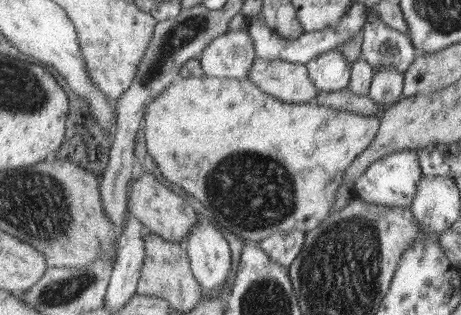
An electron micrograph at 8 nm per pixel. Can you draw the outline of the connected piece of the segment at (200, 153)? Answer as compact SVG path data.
M206 74L201 77L178 78L170 83L156 98L149 102L143 118L147 151L159 166L164 180L170 186L184 188L188 194L198 198L212 214L216 214L215 218L222 226L230 228L230 220L232 220L230 232L242 236L241 239L247 242L261 242L264 238L272 236L274 232L298 231L306 233L316 229L320 222L329 217L335 201L335 192L340 185L344 184L345 170L361 152L370 146L370 143L375 139L376 130L380 123L380 118L356 115L343 110L332 111L330 107L316 102L292 103L278 100L262 92L249 78L209 77Z

